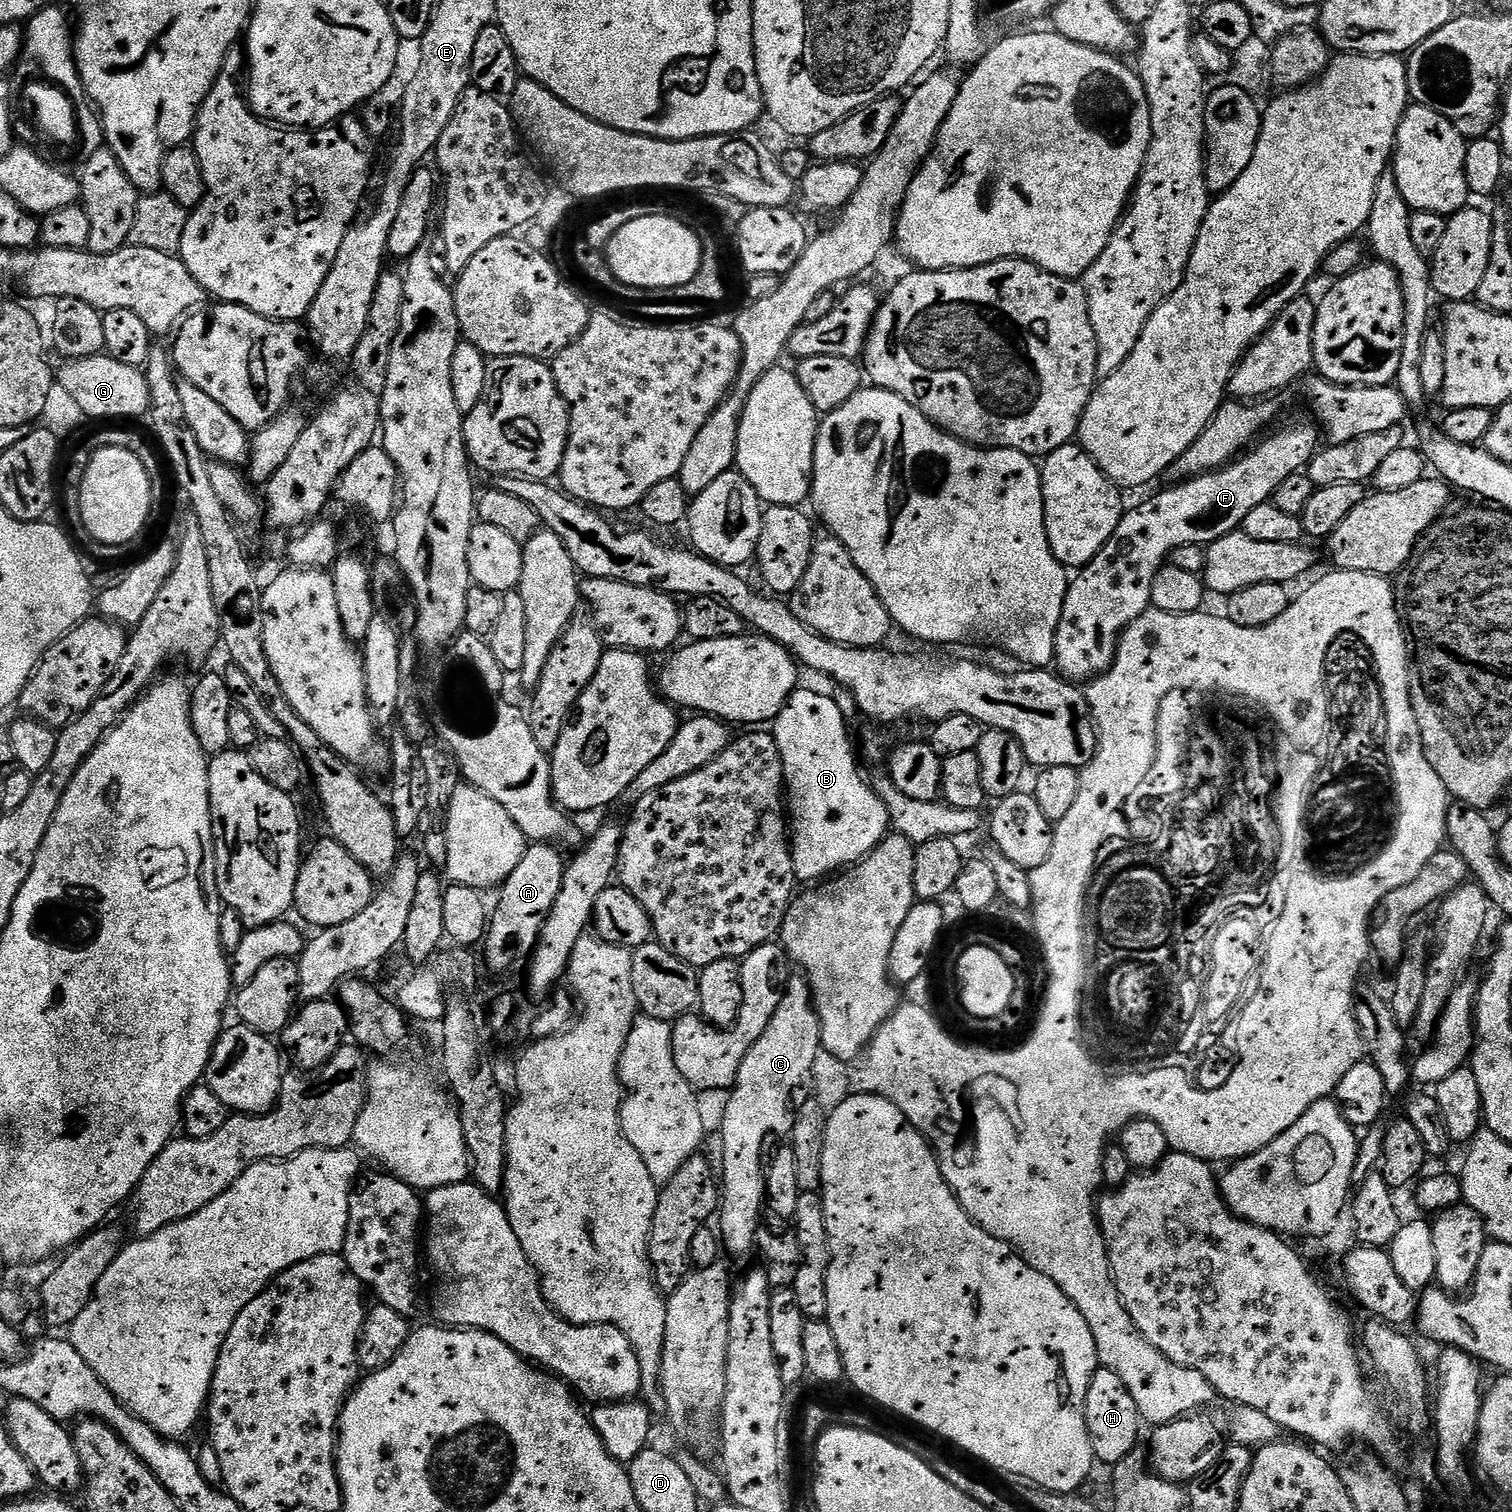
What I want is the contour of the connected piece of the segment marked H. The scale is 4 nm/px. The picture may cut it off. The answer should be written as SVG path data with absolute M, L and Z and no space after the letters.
M1103 1366L1096 1369L1086 1396L1086 1420L1088 1432L1092 1435L1092 1449L1101 1465L1118 1465L1129 1454L1137 1451L1139 1444L1136 1443L1140 1440L1140 1424L1142 1425L1138 1402L1126 1388L1126 1382L1122 1382L1122 1378L1114 1374L1114 1370Z

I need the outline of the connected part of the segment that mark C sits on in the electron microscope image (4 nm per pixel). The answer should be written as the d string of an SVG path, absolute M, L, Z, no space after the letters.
M796 974L789 984L783 985L781 1001L774 1011L765 1033L752 1046L742 1060L738 1070L736 1085L731 1089L732 1097L724 1108L724 1121L720 1128L724 1131L724 1172L722 1168L722 1203L718 1209L718 1232L722 1244L736 1256L744 1256L751 1248L757 1247L757 1235L761 1231L760 1211L766 1208L766 1156L764 1160L764 1143L771 1132L780 1128L783 1120L791 1121L794 1116L792 1096L803 1097L804 1087L813 1079L816 1060L822 1053L822 1033L820 1016L812 1002L812 989L803 975Z

